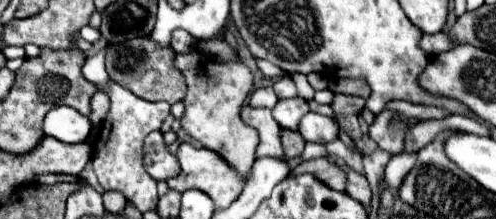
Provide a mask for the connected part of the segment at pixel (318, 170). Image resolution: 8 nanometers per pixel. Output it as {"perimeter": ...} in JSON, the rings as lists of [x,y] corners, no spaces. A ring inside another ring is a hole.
{"perimeter":[[[327,157],[301,161],[291,173],[293,175],[297,175],[297,173],[315,173],[317,177],[321,177],[321,181],[325,181],[329,187],[333,187],[337,191],[345,191],[345,187],[347,187],[347,173]]]}

